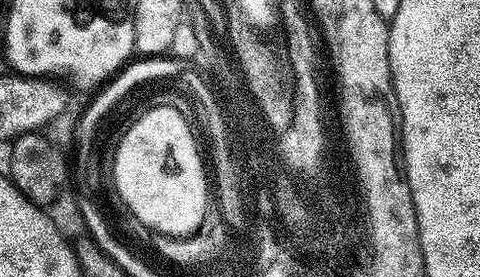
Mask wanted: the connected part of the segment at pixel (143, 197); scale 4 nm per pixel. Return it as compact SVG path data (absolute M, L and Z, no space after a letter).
M151 107L148 112L141 116L140 120L135 120L134 123L130 124L129 130L125 132L125 134L122 134L120 142L117 144L116 157L112 164L111 174L114 190L118 197L128 205L129 212L131 212L149 231L154 230L153 232L157 235L168 235L170 239L179 239L193 235L199 229L202 224L202 218L206 215L207 208L207 183L205 177L200 175L200 169L205 166L206 158L200 155L200 150L202 150L201 143L196 142L190 124L182 113L170 107Z

